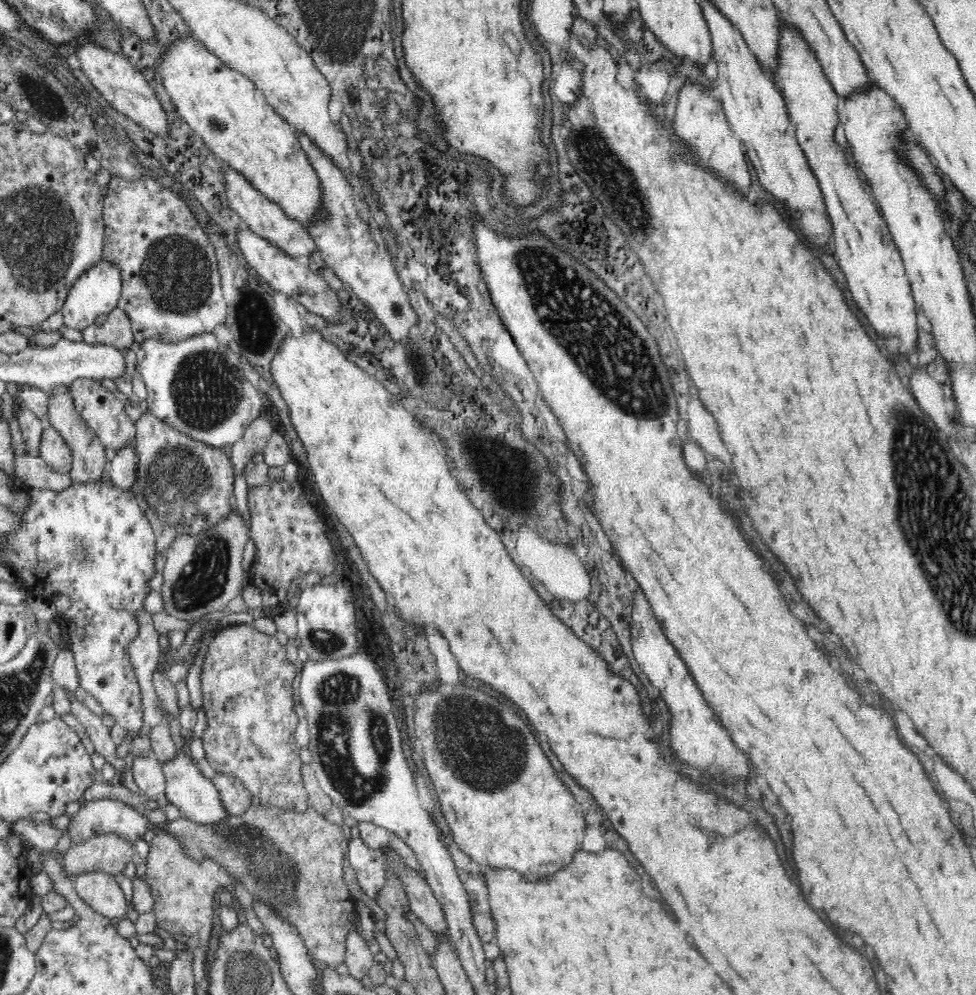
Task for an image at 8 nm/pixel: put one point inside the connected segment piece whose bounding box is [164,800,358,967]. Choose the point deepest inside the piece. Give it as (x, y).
(266, 854)

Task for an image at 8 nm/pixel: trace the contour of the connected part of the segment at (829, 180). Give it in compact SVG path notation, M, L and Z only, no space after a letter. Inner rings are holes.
M785 22L781 26L780 63L777 64L776 79L772 81L782 99L785 100L785 107L790 120L797 125L795 135L805 151L815 179L819 182L827 215L830 217L833 226L833 256L842 272L846 274L848 288L856 306L868 318L868 322L872 324L872 328L878 334L882 334L884 338L890 336L890 334L898 334L902 338L900 352L910 354L912 350L916 350L916 336L918 336L916 334L918 320L916 312L918 306L916 306L913 297L909 278L905 273L901 254L893 241L886 221L880 213L880 206L875 202L870 191L866 190L866 187L862 187L862 184L864 184L862 174L857 167L848 163L846 151L844 151L842 144L838 143L837 137L840 127L839 95L835 94L834 87L830 86L830 81L826 79L826 75L822 74L822 67L819 66L818 59L814 58L814 51L810 51L810 47L803 42L802 35L798 35L798 31Z

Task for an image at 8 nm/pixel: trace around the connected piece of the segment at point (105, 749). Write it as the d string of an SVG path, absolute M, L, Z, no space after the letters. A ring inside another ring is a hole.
M86 707L86 714L82 720L86 734L88 734L90 742L94 745L95 752L104 756L106 762L112 764L116 772L122 774L126 763L124 759L118 759L116 754L117 745L110 736L110 729L102 723L102 717Z

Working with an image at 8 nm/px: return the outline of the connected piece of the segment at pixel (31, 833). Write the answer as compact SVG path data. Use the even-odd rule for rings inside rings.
M30 818L17 821L9 826L11 833L20 834L22 841L43 853L53 853L57 848L57 842L64 836L68 836L65 831L54 828L49 822L39 822Z

